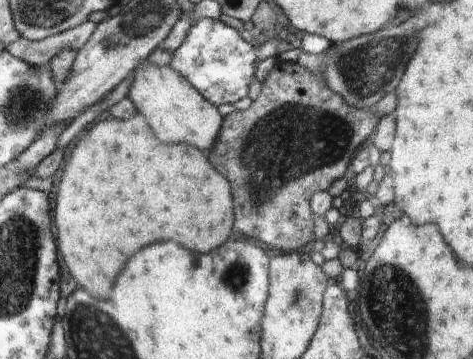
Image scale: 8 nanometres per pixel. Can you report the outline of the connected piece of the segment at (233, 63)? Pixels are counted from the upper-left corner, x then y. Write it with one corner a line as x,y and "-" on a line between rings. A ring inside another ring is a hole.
201,19
190,28
184,43
175,49
168,66
181,72
216,107
223,103
235,104
248,95
248,87
255,78
258,63
255,48
220,20

